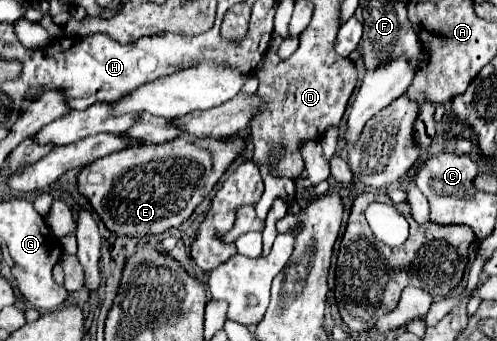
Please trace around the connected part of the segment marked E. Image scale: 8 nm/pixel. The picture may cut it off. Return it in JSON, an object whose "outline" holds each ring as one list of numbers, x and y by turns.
{"outline":[[178,136,164,144,132,146,82,168,76,186,116,236,158,236,190,218,242,148,244,142,238,136,228,140]]}

